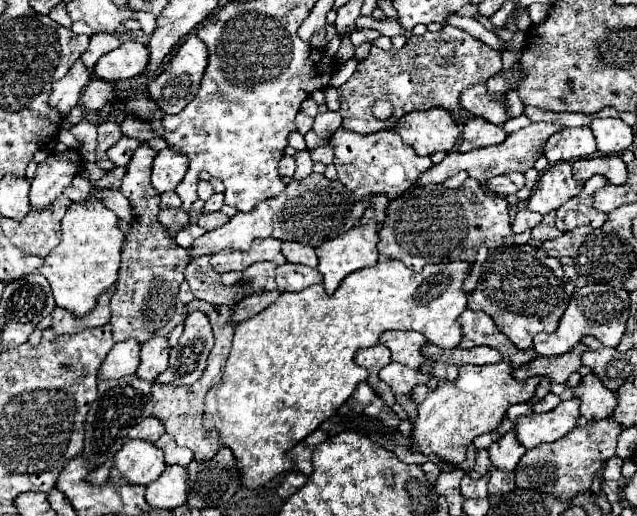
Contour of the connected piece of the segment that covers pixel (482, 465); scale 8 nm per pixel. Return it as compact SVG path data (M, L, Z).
M478 450L476 452L476 466L470 470L470 476L474 478L474 480L478 480L478 478L482 478L486 472L490 472L494 466L492 466L492 462L490 462L490 456L488 456L488 450Z

